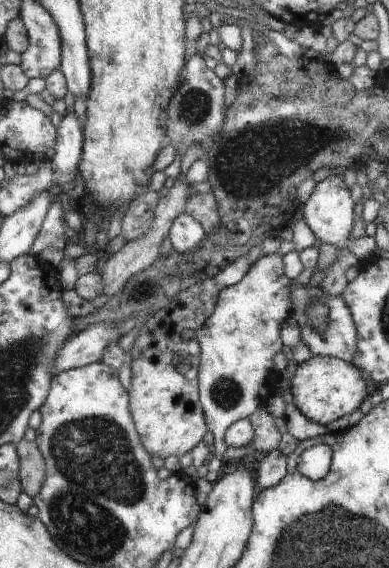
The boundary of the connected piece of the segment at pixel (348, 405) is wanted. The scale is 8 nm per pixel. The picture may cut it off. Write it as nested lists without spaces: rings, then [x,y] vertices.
[[[312,355],[308,361],[298,364],[291,390],[296,408],[306,418],[325,426],[358,410],[368,395],[366,386],[360,370],[353,364],[334,356]]]

